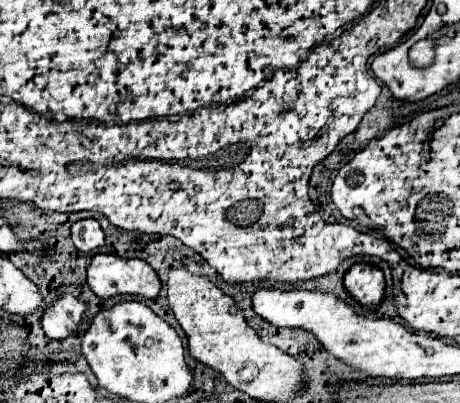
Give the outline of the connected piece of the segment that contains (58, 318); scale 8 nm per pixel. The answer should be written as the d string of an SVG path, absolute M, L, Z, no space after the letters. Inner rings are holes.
M70 294L58 298L42 314L42 328L44 328L46 336L52 338L52 340L64 340L64 338L68 338L80 326L84 310L86 310L86 304L80 302L80 300L76 300Z

